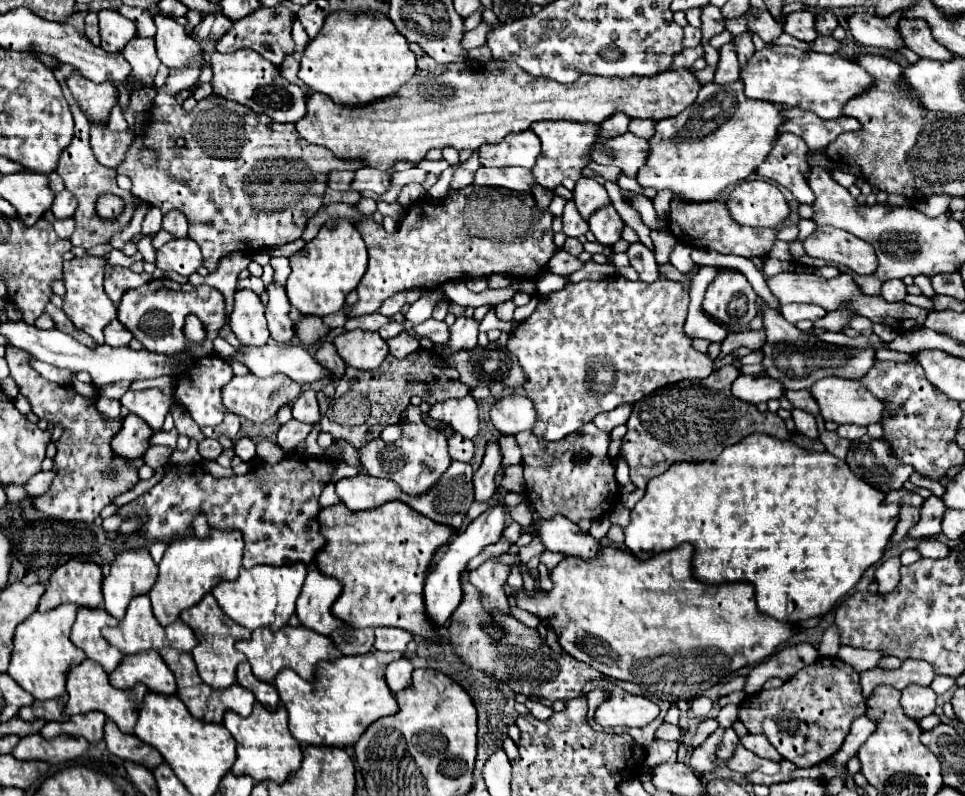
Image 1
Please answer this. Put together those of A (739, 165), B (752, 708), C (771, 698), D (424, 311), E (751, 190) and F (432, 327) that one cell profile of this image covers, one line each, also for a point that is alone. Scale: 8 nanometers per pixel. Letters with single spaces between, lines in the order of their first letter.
A
B C
D
E
F

